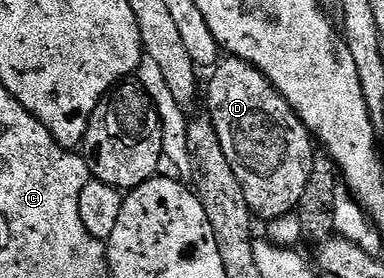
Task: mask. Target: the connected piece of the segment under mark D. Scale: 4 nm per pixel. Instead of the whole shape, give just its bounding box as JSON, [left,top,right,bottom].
[209,57,315,220]

